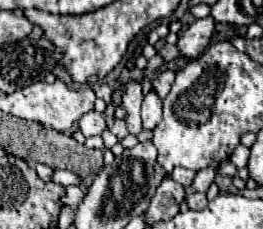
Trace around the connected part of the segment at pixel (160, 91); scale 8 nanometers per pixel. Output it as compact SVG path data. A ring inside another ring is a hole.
M163 69L163 71L153 79L153 89L157 91L157 95L159 95L161 99L167 97L173 81L175 81L175 71L173 71L173 69Z

